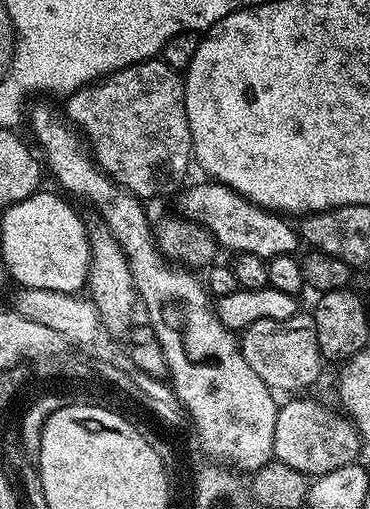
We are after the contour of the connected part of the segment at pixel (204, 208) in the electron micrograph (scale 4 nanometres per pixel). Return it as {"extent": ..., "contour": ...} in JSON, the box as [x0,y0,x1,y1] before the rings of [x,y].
{"extent":[180,181,299,261],"contour":[[[204,181],[194,187],[186,186],[180,192],[180,214],[187,219],[194,219],[203,225],[215,237],[218,248],[225,247],[232,253],[255,253],[266,261],[274,259],[277,255],[293,255],[296,252],[299,235],[288,223],[288,218],[282,217],[276,211],[267,211],[257,203],[244,199],[237,191],[233,191],[220,181]]]}

